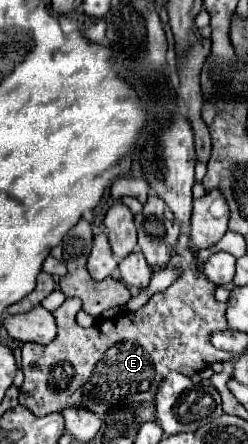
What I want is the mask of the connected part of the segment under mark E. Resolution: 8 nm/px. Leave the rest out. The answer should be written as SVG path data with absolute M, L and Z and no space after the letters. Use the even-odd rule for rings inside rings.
M181 230L177 242L177 254L171 256L167 268L183 268L183 274L159 294L153 294L149 302L137 312L123 312L115 318L107 318L101 324L91 328L81 328L75 322L75 314L81 310L79 298L67 298L55 312L57 320L57 336L49 344L23 344L23 374L25 382L19 392L19 404L27 406L35 416L45 416L51 412L61 412L65 406L81 406L89 408L95 414L103 414L115 402L153 402L157 394L157 386L169 372L181 372L193 376L193 372L201 372L215 362L231 360L229 352L217 350L209 342L209 334L213 330L229 328L225 318L225 304L213 298L215 284L205 278L203 272L197 270L195 254L189 248L189 230Z

